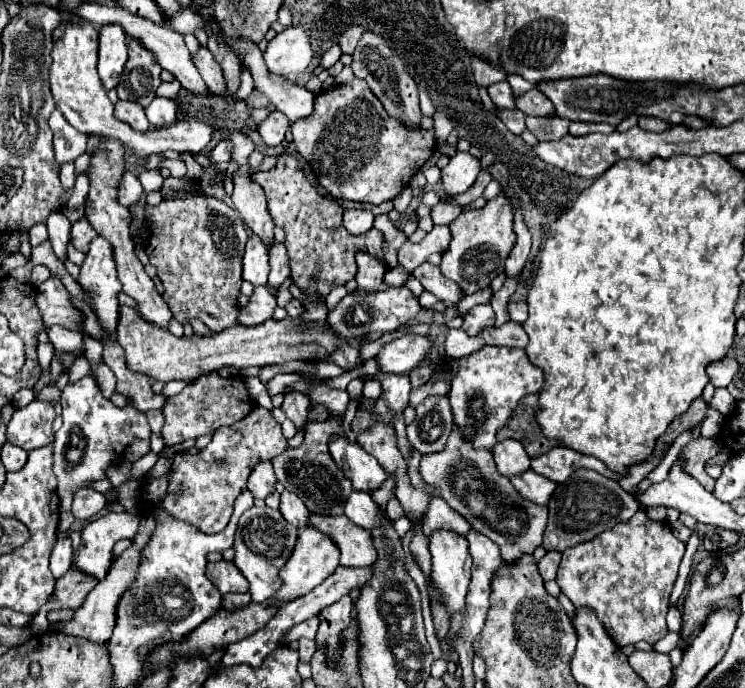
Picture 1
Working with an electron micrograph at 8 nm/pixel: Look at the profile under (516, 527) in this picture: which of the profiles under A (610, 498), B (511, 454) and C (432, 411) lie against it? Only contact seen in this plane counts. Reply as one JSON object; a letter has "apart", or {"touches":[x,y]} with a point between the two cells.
{"A":{"touches":[546,525]},"B":{"touches":[497,468]},"C":{"touches":[443,448]}}

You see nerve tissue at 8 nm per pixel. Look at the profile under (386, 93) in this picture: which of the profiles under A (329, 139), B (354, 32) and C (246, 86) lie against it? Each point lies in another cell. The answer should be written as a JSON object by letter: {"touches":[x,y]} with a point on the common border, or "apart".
{"A":{"touches":[383,104]},"B":{"touches":[357,43]},"C":"apart"}

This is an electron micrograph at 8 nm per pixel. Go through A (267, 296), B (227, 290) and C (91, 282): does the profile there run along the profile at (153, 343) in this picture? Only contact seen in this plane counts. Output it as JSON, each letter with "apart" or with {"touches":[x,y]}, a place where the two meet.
{"A":{"touches":[254,325]},"B":{"touches":[224,329]},"C":{"touches":[117,322]}}

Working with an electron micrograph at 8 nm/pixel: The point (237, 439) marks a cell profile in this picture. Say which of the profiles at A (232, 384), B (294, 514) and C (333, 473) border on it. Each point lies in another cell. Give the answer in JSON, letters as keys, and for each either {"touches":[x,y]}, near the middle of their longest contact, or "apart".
{"A":{"touches":[236,421]},"B":"apart","C":{"touches":[279,454]}}

